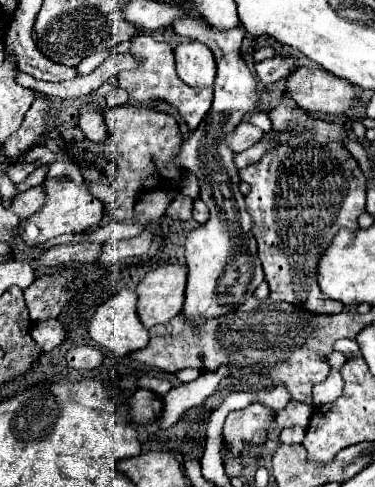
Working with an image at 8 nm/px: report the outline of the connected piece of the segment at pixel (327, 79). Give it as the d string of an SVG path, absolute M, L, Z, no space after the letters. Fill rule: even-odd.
M296 68L284 82L286 94L306 112L342 114L352 108L356 88L324 68Z

